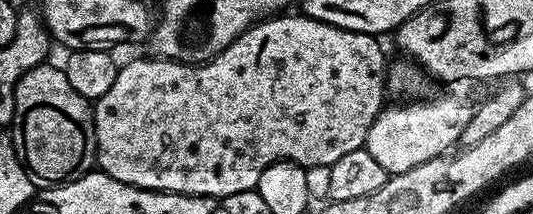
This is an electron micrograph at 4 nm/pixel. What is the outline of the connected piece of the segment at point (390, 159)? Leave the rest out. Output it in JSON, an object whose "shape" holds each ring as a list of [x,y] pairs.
{"shape":[[[457,95],[433,98],[397,101],[392,104],[394,107],[382,106],[375,121],[371,121],[363,150],[371,153],[371,157],[375,157],[376,163],[383,165],[383,169],[391,177],[407,173],[407,169],[415,169],[415,165],[442,158],[446,153],[452,152],[460,142],[463,129],[473,116],[474,104]]]}

